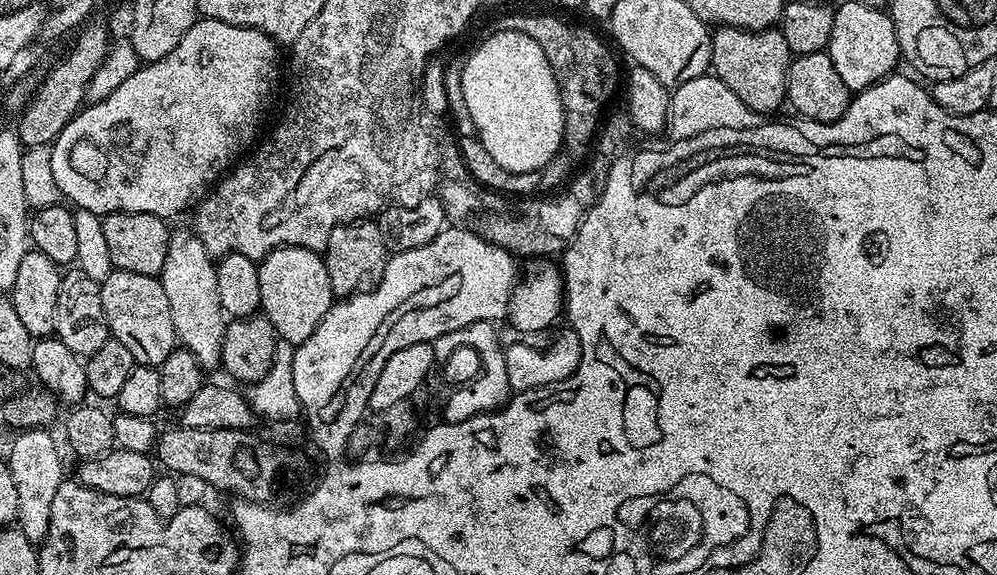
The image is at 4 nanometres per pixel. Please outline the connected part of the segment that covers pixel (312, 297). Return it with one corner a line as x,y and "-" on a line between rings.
302,246
275,248
266,254
258,264
258,290
262,290
260,312
274,326
277,337
293,346
306,342
318,330
318,322
334,303
323,255

